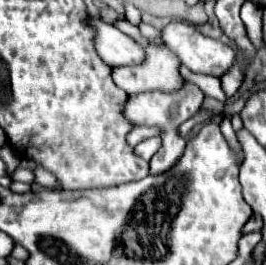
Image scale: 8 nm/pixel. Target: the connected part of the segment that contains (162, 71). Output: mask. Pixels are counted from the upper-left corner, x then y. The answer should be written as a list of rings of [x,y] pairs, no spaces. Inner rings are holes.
[[[120,20],[114,26],[149,50],[149,58],[143,64],[113,68],[111,78],[121,90],[125,90],[127,94],[139,94],[149,90],[173,92],[181,88],[181,84],[185,82],[179,74],[181,62],[169,48],[157,48],[147,44],[137,27],[128,20]]]

